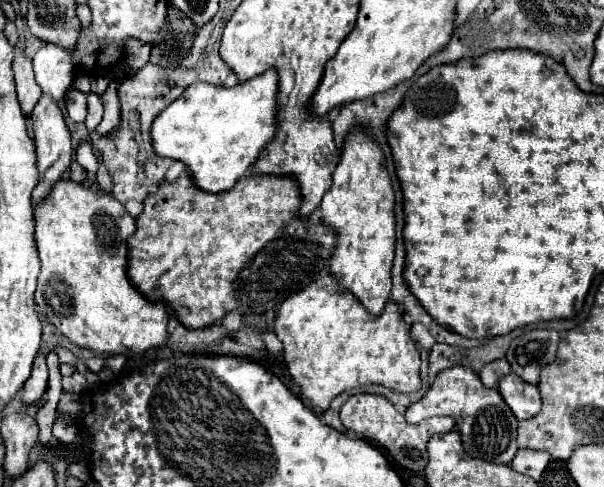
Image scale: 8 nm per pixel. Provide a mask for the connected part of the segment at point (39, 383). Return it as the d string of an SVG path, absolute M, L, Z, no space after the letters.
M40 350L40 354L36 356L34 360L34 366L32 366L32 374L30 378L26 380L24 388L20 390L20 400L26 402L26 404L32 404L32 402L38 402L42 398L42 394L46 392L48 388L48 368L46 368L46 354Z

